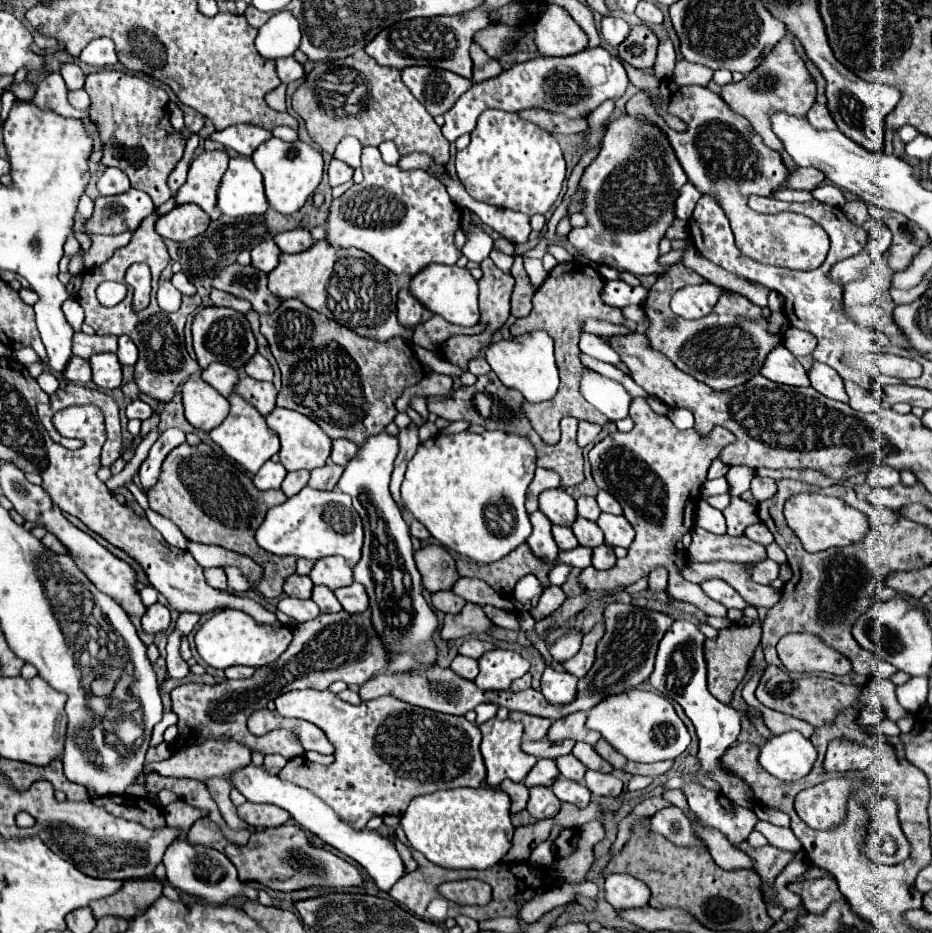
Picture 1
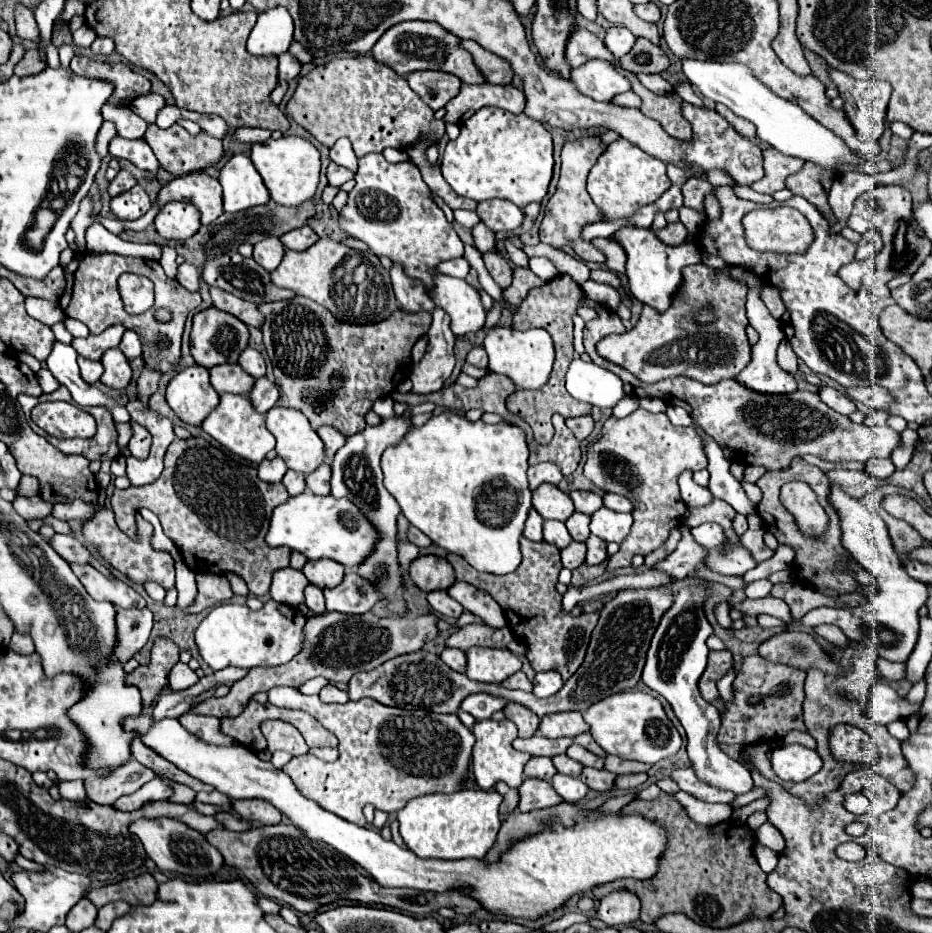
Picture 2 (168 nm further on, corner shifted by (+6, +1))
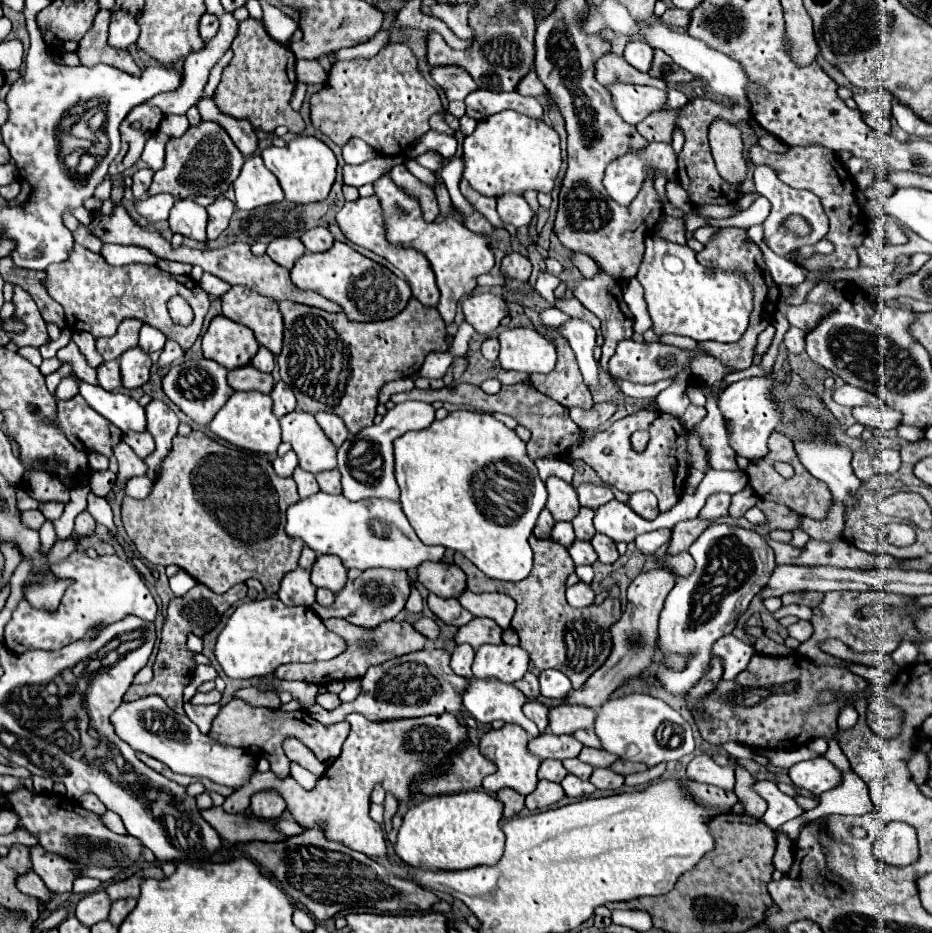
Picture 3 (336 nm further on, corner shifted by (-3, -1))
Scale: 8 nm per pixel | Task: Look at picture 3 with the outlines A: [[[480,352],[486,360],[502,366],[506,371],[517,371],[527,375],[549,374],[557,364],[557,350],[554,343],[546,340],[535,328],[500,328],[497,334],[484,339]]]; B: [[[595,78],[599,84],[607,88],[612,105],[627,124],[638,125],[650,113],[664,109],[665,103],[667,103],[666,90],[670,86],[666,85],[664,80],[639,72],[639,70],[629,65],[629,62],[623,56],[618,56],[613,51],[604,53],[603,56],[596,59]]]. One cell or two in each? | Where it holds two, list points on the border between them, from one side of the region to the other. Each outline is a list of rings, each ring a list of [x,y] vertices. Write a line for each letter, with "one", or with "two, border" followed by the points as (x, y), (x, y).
A: two, border (496, 334), (495, 336), (499, 344), (498, 363)
B: two, border (605, 87), (613, 81), (624, 81), (626, 83), (644, 84), (665, 90)

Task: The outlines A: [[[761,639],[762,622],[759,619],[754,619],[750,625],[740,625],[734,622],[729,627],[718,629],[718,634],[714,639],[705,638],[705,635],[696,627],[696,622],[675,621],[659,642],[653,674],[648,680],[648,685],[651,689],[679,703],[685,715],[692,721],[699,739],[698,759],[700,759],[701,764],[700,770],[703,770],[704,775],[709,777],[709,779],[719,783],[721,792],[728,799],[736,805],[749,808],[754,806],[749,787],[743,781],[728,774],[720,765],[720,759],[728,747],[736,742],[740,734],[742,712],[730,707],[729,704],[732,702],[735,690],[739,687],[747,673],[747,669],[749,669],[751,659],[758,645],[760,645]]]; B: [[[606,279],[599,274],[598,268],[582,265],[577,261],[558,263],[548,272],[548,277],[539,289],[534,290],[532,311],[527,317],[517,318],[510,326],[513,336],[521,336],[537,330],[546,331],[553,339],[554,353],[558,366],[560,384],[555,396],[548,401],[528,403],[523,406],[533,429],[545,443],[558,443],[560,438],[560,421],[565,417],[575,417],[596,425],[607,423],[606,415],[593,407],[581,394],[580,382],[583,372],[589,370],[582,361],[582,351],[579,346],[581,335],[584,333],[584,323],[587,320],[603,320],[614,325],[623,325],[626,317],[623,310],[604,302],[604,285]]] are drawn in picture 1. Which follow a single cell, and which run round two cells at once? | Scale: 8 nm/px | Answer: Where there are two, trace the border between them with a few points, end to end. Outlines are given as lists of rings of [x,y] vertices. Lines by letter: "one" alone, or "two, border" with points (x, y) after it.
A: two, border (705, 638), (702, 650), (707, 688), (718, 700), (728, 705)
B: one

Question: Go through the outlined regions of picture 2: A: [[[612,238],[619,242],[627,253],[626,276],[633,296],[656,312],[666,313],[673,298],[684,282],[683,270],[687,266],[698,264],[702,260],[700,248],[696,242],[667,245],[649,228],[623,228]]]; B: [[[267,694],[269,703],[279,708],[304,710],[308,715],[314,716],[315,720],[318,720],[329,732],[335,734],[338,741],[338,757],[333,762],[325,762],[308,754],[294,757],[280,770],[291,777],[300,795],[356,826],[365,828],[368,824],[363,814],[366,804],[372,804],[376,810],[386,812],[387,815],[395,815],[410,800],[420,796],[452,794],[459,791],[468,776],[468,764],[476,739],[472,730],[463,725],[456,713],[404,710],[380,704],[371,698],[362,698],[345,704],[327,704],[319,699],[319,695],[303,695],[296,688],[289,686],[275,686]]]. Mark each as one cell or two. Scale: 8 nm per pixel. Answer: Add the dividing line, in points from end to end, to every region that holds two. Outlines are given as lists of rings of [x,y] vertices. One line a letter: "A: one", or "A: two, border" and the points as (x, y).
A: one
B: one

